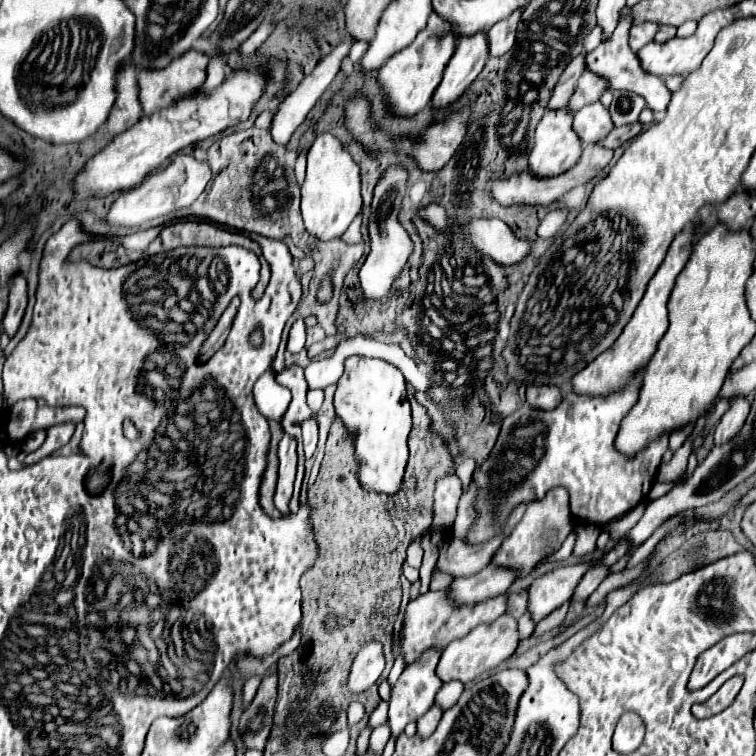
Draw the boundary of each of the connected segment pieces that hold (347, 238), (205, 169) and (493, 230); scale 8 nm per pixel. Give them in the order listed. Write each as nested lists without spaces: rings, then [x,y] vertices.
[[[360,216],[350,224],[350,228],[342,234],[342,242],[346,242],[346,244],[358,244],[362,240],[362,236],[360,236]]]
[[[176,154],[176,158],[164,170],[150,174],[140,186],[124,190],[108,210],[106,222],[112,226],[142,226],[144,222],[150,222],[158,216],[188,208],[204,192],[208,180],[210,166],[206,162],[198,162],[190,154]]]
[[[472,220],[466,230],[454,230],[460,232],[462,238],[470,240],[482,256],[490,256],[502,266],[516,264],[530,252],[528,240],[514,236],[502,220]]]

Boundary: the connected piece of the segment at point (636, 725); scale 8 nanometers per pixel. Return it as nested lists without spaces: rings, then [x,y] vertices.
[[[626,712],[616,726],[612,746],[620,754],[634,752],[644,742],[644,734],[646,730],[644,730],[642,718],[636,712]]]

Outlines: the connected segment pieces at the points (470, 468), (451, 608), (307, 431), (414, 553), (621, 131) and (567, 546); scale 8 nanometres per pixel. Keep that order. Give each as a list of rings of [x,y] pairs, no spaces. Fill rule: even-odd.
[[[464,460],[462,464],[458,464],[456,466],[456,476],[460,478],[460,482],[462,482],[462,490],[466,492],[466,486],[470,486],[470,482],[472,482],[472,472],[474,472],[474,468],[476,468],[476,462],[474,460]]]
[[[428,590],[424,596],[410,600],[404,612],[404,624],[402,624],[402,636],[394,638],[392,642],[392,652],[398,656],[404,656],[406,666],[410,662],[414,662],[414,658],[418,658],[418,654],[422,654],[422,650],[434,648],[438,646],[438,650],[446,648],[452,640],[466,636],[470,630],[474,630],[478,624],[486,624],[486,622],[494,622],[498,616],[502,616],[506,610],[506,598],[504,596],[496,596],[490,598],[486,602],[480,602],[476,606],[456,606],[448,596],[446,590],[440,592],[432,592]]]
[[[308,418],[304,422],[304,452],[306,452],[306,458],[314,456],[316,452],[316,444],[318,444],[318,422],[314,418]]]
[[[414,542],[408,550],[408,556],[406,556],[406,562],[416,569],[420,569],[420,564],[423,560],[423,549],[420,548],[420,542]]]
[[[634,122],[634,124],[630,124],[630,126],[618,126],[618,128],[614,128],[614,130],[608,134],[608,138],[602,140],[600,144],[606,146],[606,148],[616,150],[616,148],[622,146],[624,142],[632,140],[634,136],[638,136],[640,132],[642,132],[642,124],[640,124],[640,122]]]
[[[571,530],[566,540],[562,544],[561,548],[557,550],[554,554],[548,556],[543,560],[543,562],[554,562],[567,559],[573,551],[573,547],[576,541],[576,534],[574,530]]]

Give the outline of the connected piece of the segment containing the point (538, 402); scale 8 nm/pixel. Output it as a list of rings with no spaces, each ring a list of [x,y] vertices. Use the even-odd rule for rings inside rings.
[[[530,386],[526,390],[526,400],[536,410],[554,410],[562,402],[562,392],[558,386]]]

